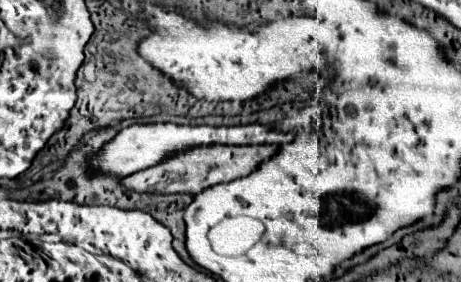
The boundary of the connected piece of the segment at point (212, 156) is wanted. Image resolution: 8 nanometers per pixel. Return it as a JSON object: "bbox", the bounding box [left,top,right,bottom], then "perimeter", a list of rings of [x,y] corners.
{"bbox":[124,146,278,194],"perimeter":[[[196,146],[196,150],[188,150],[188,154],[176,154],[176,158],[164,158],[160,166],[150,166],[148,170],[138,170],[124,178],[124,186],[136,192],[148,194],[198,194],[208,186],[230,182],[234,178],[250,174],[262,160],[270,158],[278,146]]]}

